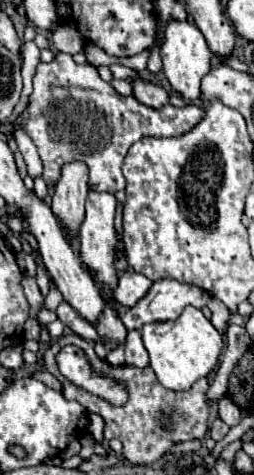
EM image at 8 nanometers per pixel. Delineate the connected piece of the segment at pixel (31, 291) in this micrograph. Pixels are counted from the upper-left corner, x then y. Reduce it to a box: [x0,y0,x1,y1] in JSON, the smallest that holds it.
[23,277,43,317]

